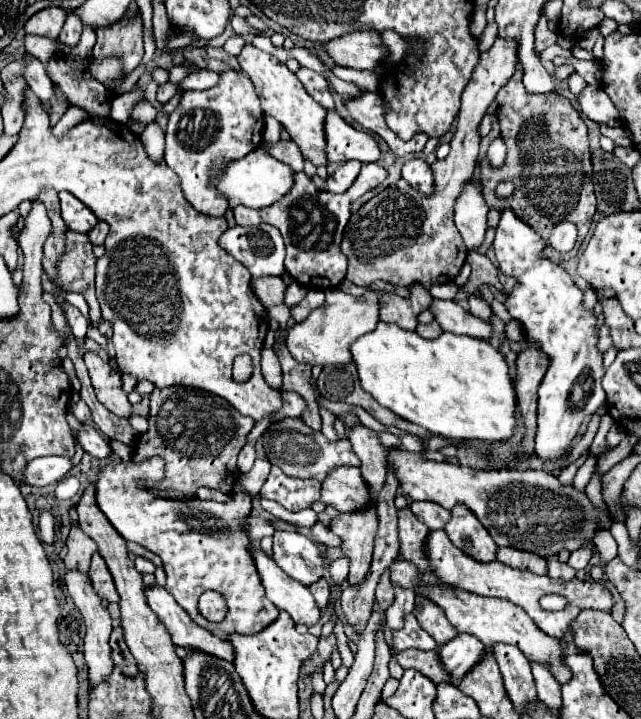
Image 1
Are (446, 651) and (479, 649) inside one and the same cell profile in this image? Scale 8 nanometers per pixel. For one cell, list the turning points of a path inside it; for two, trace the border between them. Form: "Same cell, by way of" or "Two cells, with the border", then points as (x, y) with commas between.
Same cell, by way of (472, 644)

